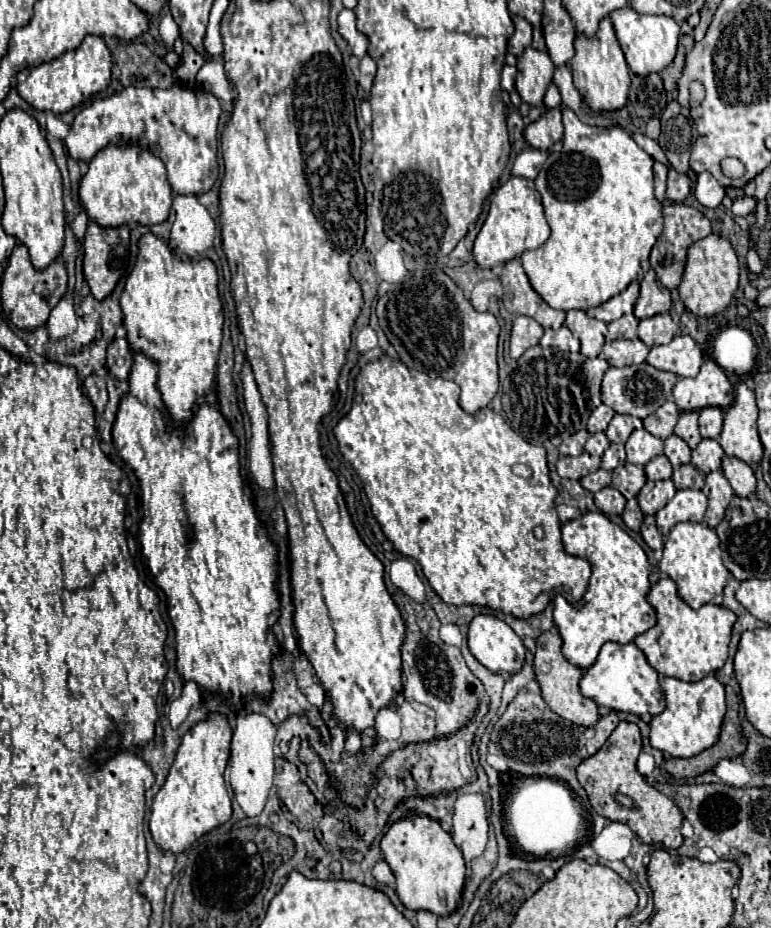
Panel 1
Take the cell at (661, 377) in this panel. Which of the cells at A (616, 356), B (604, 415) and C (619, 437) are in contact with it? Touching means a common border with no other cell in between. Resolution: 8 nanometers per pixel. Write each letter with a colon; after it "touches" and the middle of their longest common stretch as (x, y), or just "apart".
A: touches (627, 365)
B: touches (607, 405)
C: touches (629, 414)

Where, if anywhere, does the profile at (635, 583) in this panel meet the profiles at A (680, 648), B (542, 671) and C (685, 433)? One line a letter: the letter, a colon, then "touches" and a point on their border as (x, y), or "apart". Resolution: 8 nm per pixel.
A: touches (653, 609)
B: touches (563, 654)
C: apart

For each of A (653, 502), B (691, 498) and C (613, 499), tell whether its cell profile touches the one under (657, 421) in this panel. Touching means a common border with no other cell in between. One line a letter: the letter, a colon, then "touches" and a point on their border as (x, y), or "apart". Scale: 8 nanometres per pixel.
A: apart
B: apart
C: apart

